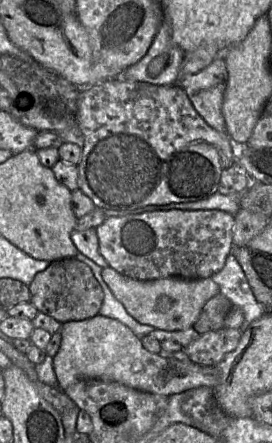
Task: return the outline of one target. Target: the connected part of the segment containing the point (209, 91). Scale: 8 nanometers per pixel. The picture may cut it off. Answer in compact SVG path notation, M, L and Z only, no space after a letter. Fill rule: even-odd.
M223 56L181 83L197 113L210 127L222 133L227 133L222 112L226 82L227 70Z

